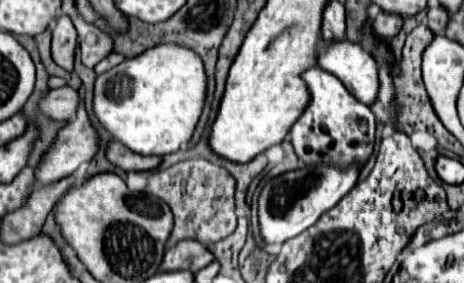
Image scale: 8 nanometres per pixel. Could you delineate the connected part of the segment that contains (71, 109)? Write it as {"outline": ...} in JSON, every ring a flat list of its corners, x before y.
{"outline":[[64,86,48,90,38,102,38,112,46,118,66,122,70,116,76,114,76,106,78,106,78,92,70,86]]}

